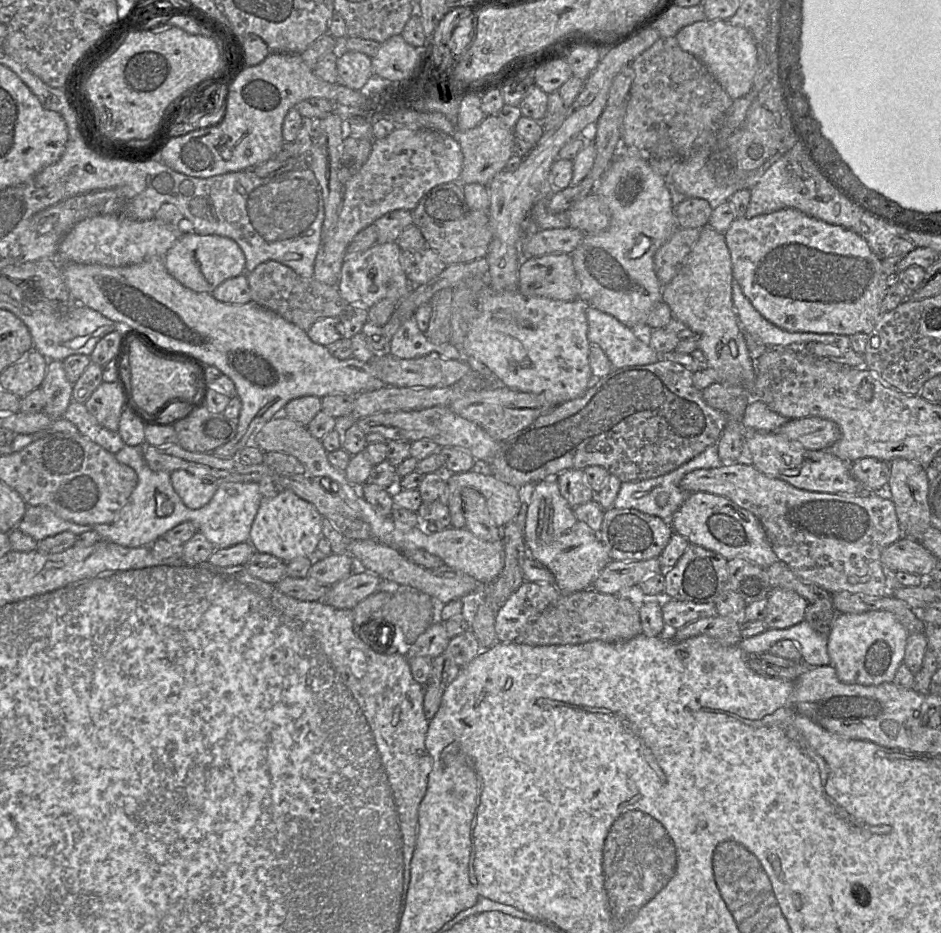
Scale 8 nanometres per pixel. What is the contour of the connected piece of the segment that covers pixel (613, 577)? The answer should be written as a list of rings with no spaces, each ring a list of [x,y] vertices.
[[[658,558],[639,561],[611,560],[593,582],[592,588],[604,594],[626,593],[650,574],[662,571]]]

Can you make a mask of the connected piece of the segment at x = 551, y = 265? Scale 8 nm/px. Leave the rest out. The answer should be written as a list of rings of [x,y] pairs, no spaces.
[[[571,254],[524,257],[518,268],[518,291],[553,300],[578,299],[578,280]]]

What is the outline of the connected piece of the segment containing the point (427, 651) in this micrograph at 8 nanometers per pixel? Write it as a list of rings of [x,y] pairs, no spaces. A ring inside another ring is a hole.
[[[435,620],[416,641],[403,649],[408,659],[416,656],[435,658],[442,654],[450,642],[444,622]]]

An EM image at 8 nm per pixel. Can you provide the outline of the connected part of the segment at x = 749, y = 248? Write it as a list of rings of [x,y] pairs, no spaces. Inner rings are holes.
[[[784,208],[779,209],[770,213],[757,215],[752,218],[746,218],[746,217],[739,217],[735,218],[734,221],[730,224],[729,228],[724,232],[724,236],[726,238],[726,243],[730,251],[731,260],[732,260],[732,273],[733,273],[733,279],[734,281],[737,281],[740,287],[742,288],[743,293],[745,296],[750,300],[752,305],[755,307],[755,309],[768,321],[772,322],[776,326],[785,329],[790,332],[809,332],[809,333],[818,333],[818,334],[836,334],[836,335],[844,335],[844,336],[851,336],[856,333],[863,333],[863,334],[869,334],[872,329],[874,328],[876,322],[880,318],[880,316],[883,314],[883,299],[886,295],[888,286],[890,284],[891,279],[896,279],[895,277],[888,277],[886,273],[883,270],[882,267],[882,261],[879,259],[870,249],[869,245],[863,239],[861,236],[856,234],[853,231],[847,230],[841,226],[833,225],[826,223],[822,220],[816,219],[814,217],[808,216],[801,211],[794,209],[794,208]]]

